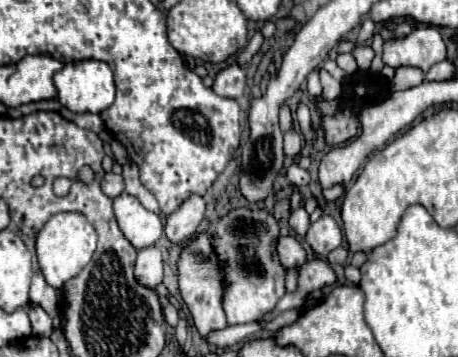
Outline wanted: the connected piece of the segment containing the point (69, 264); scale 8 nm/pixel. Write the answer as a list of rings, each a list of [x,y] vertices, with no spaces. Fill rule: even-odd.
[[[61,212],[51,216],[51,220],[37,234],[37,260],[47,284],[59,290],[67,280],[79,276],[79,272],[91,262],[95,244],[97,232],[81,212]]]

